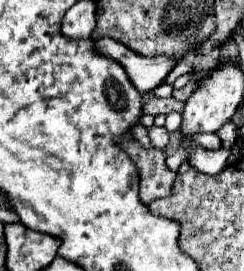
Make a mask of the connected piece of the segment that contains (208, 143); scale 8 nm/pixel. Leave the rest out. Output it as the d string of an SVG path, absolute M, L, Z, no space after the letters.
M199 133L197 137L183 137L183 141L193 141L193 143L199 143L203 147L209 147L209 149L219 149L221 143L219 143L219 137L215 137L213 133Z

